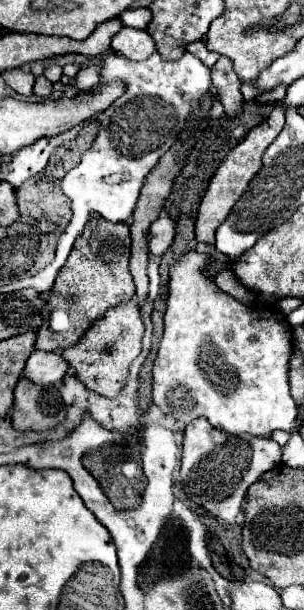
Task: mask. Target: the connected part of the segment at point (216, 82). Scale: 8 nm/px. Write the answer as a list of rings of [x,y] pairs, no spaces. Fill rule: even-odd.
[[[221,56],[217,64],[211,68],[211,78],[213,78],[213,90],[219,94],[227,116],[235,118],[243,110],[245,100],[241,94],[241,80],[235,76],[231,62]]]

